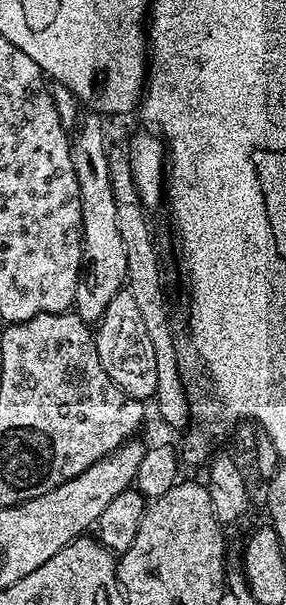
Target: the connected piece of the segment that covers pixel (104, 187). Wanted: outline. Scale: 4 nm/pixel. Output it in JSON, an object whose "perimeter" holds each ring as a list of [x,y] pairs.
{"perimeter":[[[88,115],[79,122],[72,142],[74,175],[78,179],[78,195],[82,207],[82,235],[84,254],[80,264],[80,278],[74,291],[72,304],[76,314],[89,326],[95,326],[110,304],[126,285],[127,249],[118,231],[118,203],[114,203],[114,191],[110,187],[110,169],[104,150],[104,126],[101,118]]]}

